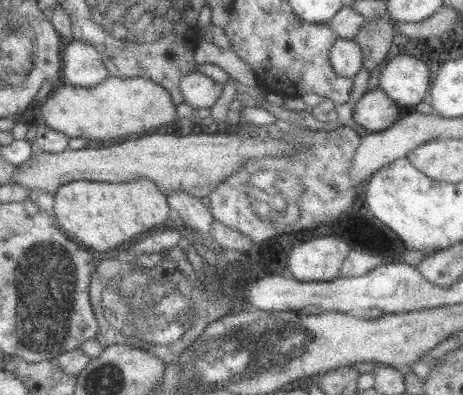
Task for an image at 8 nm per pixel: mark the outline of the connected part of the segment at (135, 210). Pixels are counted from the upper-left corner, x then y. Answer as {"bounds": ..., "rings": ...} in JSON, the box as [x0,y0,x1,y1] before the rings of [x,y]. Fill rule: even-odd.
{"bounds":[52,177,172,254],"rings":[[[144,177],[117,183],[73,180],[58,187],[53,194],[52,215],[67,238],[98,254],[128,242],[146,230],[162,229],[168,214],[172,213],[166,195]]]}

